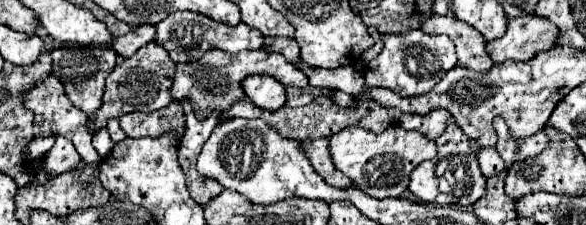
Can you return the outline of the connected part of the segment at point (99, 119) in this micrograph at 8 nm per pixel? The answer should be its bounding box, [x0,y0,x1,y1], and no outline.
[87,43,175,133]

